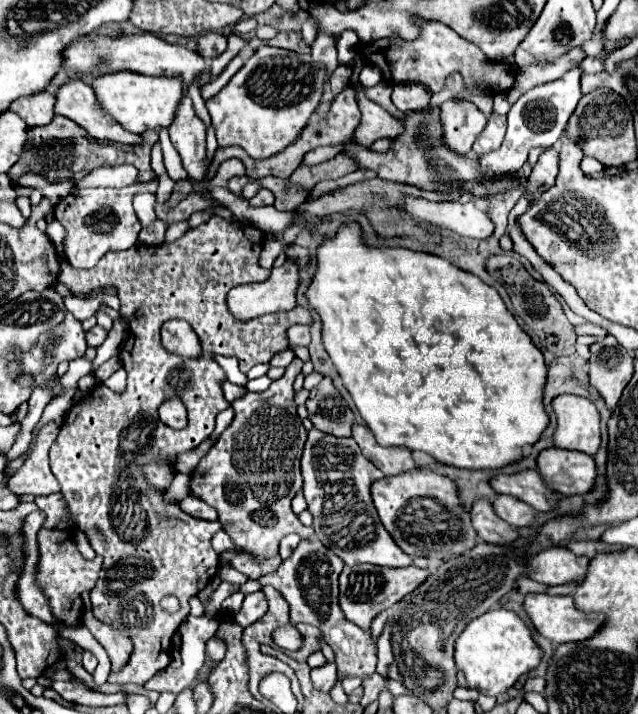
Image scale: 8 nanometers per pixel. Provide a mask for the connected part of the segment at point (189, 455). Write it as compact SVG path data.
M205 439L199 447L195 447L195 451L187 451L183 453L177 461L175 461L175 467L179 473L191 473L195 469L195 465L199 463L199 459L209 451L209 447L213 445L211 439Z

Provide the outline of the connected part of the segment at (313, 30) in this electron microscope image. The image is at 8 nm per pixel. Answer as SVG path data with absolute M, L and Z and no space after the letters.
M307 17L307 21L303 23L303 29L301 29L301 35L307 41L307 45L311 45L315 41L315 37L317 37L317 23L315 23L315 19Z

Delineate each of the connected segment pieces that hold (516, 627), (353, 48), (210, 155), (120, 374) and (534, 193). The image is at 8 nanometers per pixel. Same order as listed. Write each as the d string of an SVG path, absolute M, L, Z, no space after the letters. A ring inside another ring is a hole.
M507 609L487 611L487 615L471 621L455 643L455 663L457 669L465 673L469 687L493 697L513 687L521 675L537 669L541 657L543 651L533 641L531 629L515 611Z
M343 31L337 41L337 59L339 65L349 65L359 49L359 39L351 31Z
M211 126L206 132L207 161L209 161L209 163L213 160L217 147L218 143L214 128Z
M123 367L117 369L117 371L105 381L105 385L107 385L109 389L113 389L115 393L121 393L121 391L125 389L125 369L123 369Z
M549 147L545 153L541 153L541 157L535 163L531 175L527 177L527 185L525 185L525 193L531 201L535 201L541 193L551 189L551 185L555 183L555 177L557 177L557 163L559 163L559 153L553 147Z

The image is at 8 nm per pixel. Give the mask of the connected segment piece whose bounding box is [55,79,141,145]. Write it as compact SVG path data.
M69 81L57 91L55 113L63 115L79 127L83 127L97 141L117 141L125 145L137 145L141 135L125 131L95 99L95 91L85 81Z

